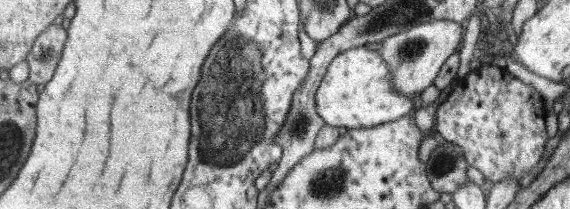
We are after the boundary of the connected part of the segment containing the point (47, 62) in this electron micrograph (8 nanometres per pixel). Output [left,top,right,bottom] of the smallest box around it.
[26,24,68,86]

